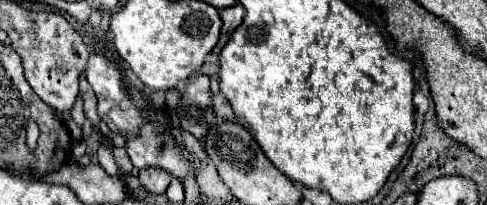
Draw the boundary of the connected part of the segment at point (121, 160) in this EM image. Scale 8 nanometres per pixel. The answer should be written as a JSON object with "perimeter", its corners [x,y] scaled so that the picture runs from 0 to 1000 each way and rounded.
{"perimeter":[[[234,722],[234,732],[230,732],[230,751],[234,751],[238,800],[242,800],[242,820],[246,820],[246,839],[251,839],[251,849],[271,829],[271,790],[267,790],[267,771],[263,771],[259,722]]]}

